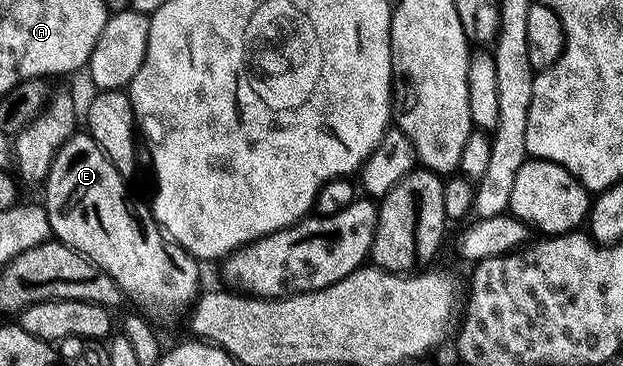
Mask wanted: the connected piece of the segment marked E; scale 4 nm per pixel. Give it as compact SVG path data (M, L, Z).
M77 133L64 142L62 149L58 149L50 165L48 178L42 184L44 190L42 210L48 215L55 242L65 243L70 249L82 253L82 257L98 265L98 269L107 273L127 298L129 295L138 306L145 307L140 309L145 312L153 311L156 315L172 315L180 310L183 312L201 290L201 264L193 259L189 251L182 249L165 236L157 225L156 218L152 216L151 206L147 202L139 203L128 192L128 187L129 180L118 173L110 157L102 153L102 149L91 135Z

